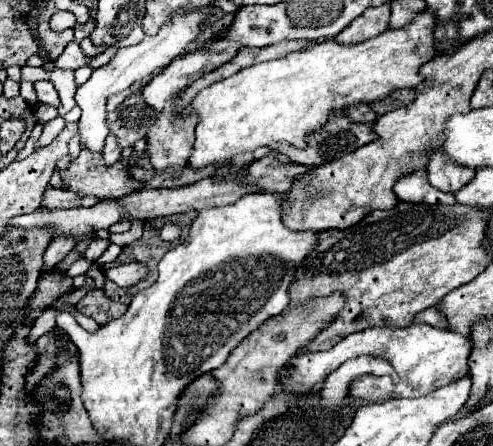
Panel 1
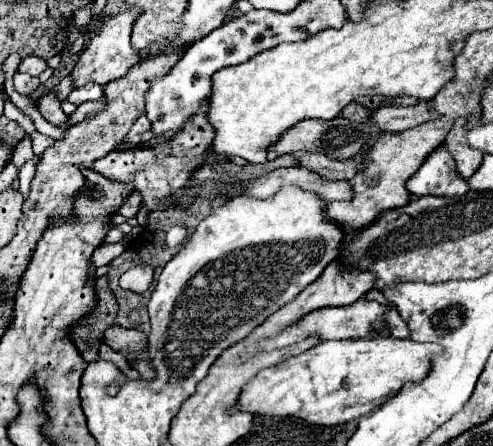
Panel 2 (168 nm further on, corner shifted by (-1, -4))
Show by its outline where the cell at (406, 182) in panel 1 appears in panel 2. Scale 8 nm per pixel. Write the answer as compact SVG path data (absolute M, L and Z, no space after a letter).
M439 148L435 156L429 156L425 164L407 180L407 192L421 196L463 196L467 192L467 182L455 176L455 168L451 168L451 156Z

